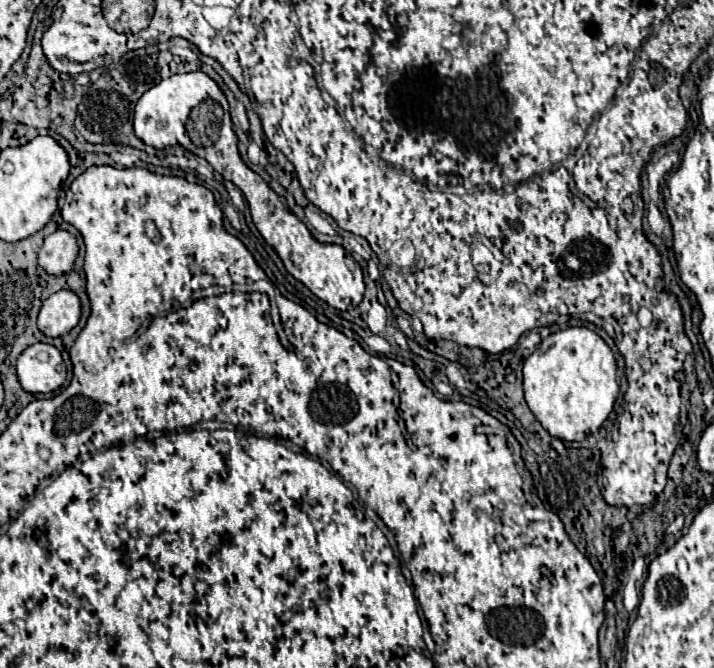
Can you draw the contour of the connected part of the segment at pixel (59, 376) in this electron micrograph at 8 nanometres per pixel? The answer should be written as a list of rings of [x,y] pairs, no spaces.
[[[30,345],[16,363],[18,381],[28,393],[58,391],[66,379],[66,365],[54,345]]]

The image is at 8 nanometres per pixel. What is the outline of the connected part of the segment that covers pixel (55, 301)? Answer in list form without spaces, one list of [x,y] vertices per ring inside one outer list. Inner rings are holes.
[[[58,291],[50,295],[40,309],[38,329],[46,337],[60,337],[74,329],[80,319],[80,301],[72,291]]]

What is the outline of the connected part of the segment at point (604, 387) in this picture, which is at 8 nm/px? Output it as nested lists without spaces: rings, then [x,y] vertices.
[[[568,327],[562,333],[556,331],[542,339],[536,351],[524,361],[524,399],[532,415],[540,425],[556,439],[562,441],[584,441],[590,433],[598,431],[612,411],[614,399],[618,395],[616,381],[616,361],[610,347],[594,331],[586,327]]]

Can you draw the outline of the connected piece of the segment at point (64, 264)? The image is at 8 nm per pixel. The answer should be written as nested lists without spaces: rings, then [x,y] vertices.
[[[54,231],[50,237],[44,239],[44,245],[38,253],[38,265],[48,275],[66,275],[72,271],[72,265],[78,257],[78,243],[76,237],[68,231]]]

